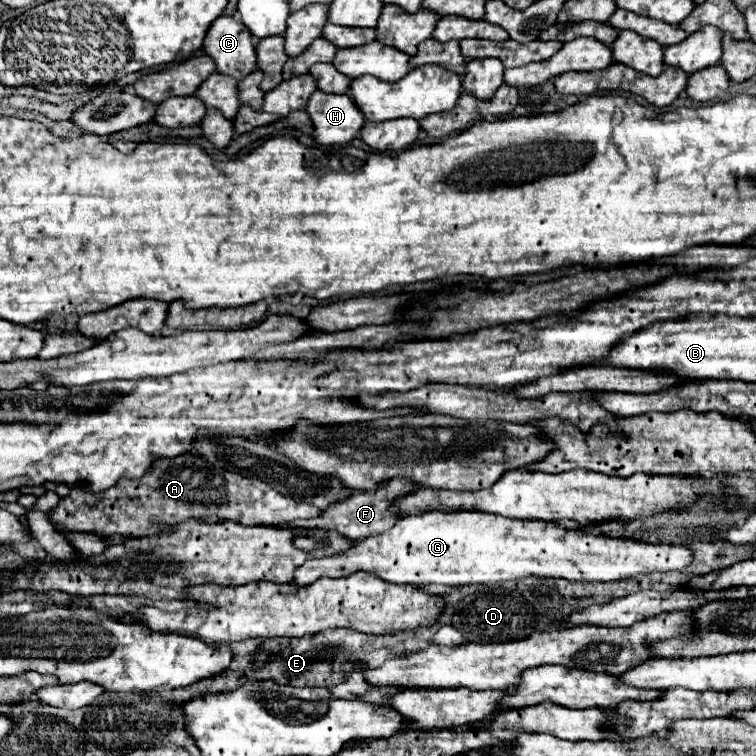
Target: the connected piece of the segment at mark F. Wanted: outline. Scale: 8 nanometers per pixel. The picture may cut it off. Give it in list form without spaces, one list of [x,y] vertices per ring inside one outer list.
[[[392,479],[390,483],[382,485],[376,491],[356,491],[348,499],[332,503],[318,519],[298,521],[298,523],[292,523],[292,525],[282,525],[282,527],[308,527],[308,529],[314,529],[318,525],[322,529],[336,529],[338,533],[342,533],[344,537],[348,537],[352,541],[362,541],[370,535],[386,533],[386,529],[392,529],[398,523],[398,519],[402,519],[402,517],[394,517],[394,513],[386,513],[386,505],[390,505],[390,501],[394,501],[394,497],[402,497],[402,493],[410,493],[410,489],[418,489],[418,487],[420,485],[414,483],[414,481]]]

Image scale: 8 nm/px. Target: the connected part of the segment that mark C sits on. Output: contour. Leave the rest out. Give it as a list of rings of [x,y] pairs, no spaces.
[[[222,15],[210,25],[204,41],[204,51],[216,63],[216,71],[236,81],[246,77],[256,67],[256,51],[252,35],[230,15]]]

